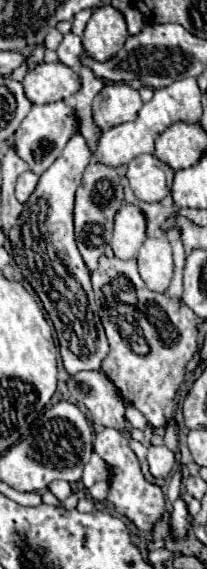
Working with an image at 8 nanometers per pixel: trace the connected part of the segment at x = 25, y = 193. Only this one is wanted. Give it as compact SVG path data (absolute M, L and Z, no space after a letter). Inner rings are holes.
M24 172L24 174L20 174L18 180L16 180L16 198L18 198L20 202L26 202L26 200L30 198L30 194L34 192L36 184L38 184L38 176L36 176L34 172Z

